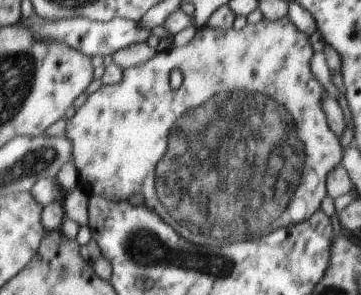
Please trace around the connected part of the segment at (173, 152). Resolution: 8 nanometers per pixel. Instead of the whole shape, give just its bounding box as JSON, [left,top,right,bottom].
[66,16,341,248]

